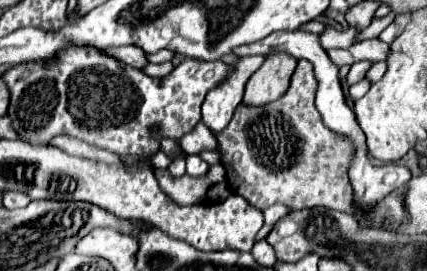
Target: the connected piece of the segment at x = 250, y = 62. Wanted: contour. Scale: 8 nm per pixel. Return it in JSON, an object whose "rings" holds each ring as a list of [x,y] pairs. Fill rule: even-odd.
{"rings":[[[260,55],[239,58],[235,64],[231,64],[231,74],[219,86],[207,92],[207,98],[201,106],[201,116],[209,130],[221,132],[229,124],[235,108],[243,100],[247,80],[263,64],[263,60],[265,56]]]}

